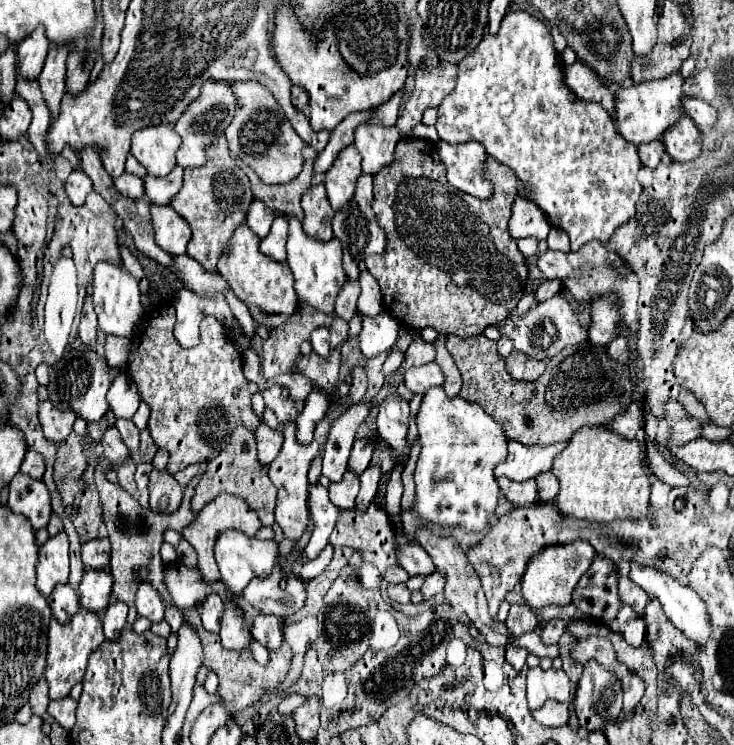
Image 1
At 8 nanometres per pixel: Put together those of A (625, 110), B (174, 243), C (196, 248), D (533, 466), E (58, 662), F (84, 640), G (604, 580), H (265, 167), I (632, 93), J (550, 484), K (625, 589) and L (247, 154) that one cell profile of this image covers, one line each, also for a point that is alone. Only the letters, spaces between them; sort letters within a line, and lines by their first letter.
A I
B
C
D
E F
G
H L
J
K

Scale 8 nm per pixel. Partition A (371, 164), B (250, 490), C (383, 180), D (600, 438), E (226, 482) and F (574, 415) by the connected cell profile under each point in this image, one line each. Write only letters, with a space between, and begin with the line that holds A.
A
B E
C
D
F

